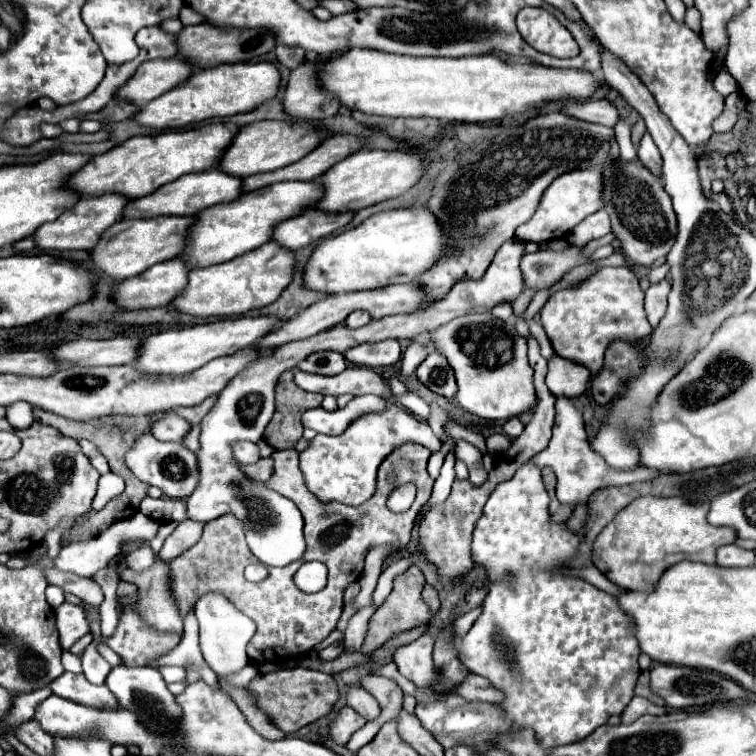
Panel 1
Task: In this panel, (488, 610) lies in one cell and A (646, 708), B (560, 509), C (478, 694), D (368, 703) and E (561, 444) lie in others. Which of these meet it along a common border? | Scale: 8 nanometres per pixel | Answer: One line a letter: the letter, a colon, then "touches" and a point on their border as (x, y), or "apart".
A: touches (626, 704)
B: touches (550, 511)
C: touches (490, 684)
D: apart
E: touches (535, 465)

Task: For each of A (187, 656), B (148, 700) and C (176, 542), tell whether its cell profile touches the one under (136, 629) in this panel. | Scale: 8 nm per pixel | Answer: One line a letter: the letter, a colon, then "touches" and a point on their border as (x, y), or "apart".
A: touches (172, 650)
B: touches (136, 666)
C: apart

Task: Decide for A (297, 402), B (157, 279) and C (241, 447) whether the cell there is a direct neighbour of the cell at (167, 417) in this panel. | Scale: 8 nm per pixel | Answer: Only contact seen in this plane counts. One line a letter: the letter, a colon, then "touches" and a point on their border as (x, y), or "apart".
A: apart
B: apart
C: apart

